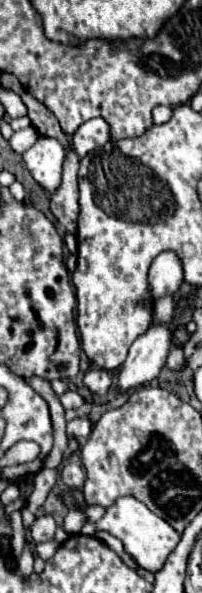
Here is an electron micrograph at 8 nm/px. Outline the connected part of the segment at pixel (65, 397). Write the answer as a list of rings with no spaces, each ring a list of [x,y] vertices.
[[[68,390],[59,396],[59,399],[64,407],[64,409],[75,409],[78,408],[84,399],[76,392]]]

